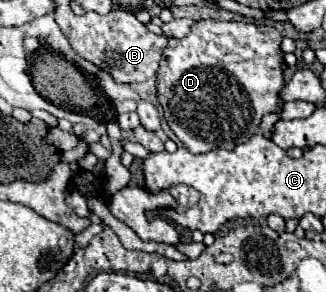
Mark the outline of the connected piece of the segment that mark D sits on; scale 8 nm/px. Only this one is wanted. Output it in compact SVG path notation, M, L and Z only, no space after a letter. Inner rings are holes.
M198 21L190 35L184 39L170 39L162 53L160 69L156 75L158 101L164 109L164 117L176 137L190 153L208 153L212 149L234 149L248 141L264 115L280 113L280 91L284 87L282 75L282 35L276 27L260 27L252 23L222 23L222 21Z

